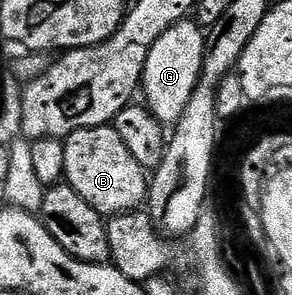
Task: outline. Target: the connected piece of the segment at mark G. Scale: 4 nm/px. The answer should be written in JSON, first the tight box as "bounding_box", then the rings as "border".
{"bounding_box":[141,18,209,126],"border":[[[191,18],[178,20],[169,26],[169,30],[165,30],[165,34],[161,34],[161,38],[157,38],[157,42],[153,42],[149,58],[145,58],[141,92],[147,95],[146,107],[164,126],[174,126],[185,106],[189,106],[189,98],[193,98],[193,90],[203,69],[203,57],[208,49],[209,40],[204,29]]]}

